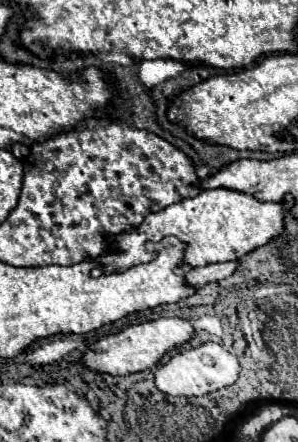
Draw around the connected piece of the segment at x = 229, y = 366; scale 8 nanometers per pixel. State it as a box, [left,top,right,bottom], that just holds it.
[155,341,239,397]

